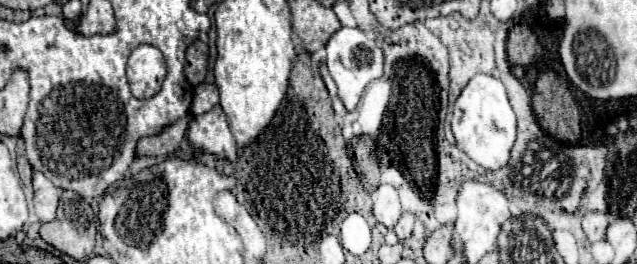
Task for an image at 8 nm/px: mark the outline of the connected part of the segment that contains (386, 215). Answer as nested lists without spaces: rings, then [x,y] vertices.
[[[380,185],[372,193],[372,201],[374,201],[374,217],[384,227],[394,227],[400,213],[402,213],[398,191],[392,185]]]

